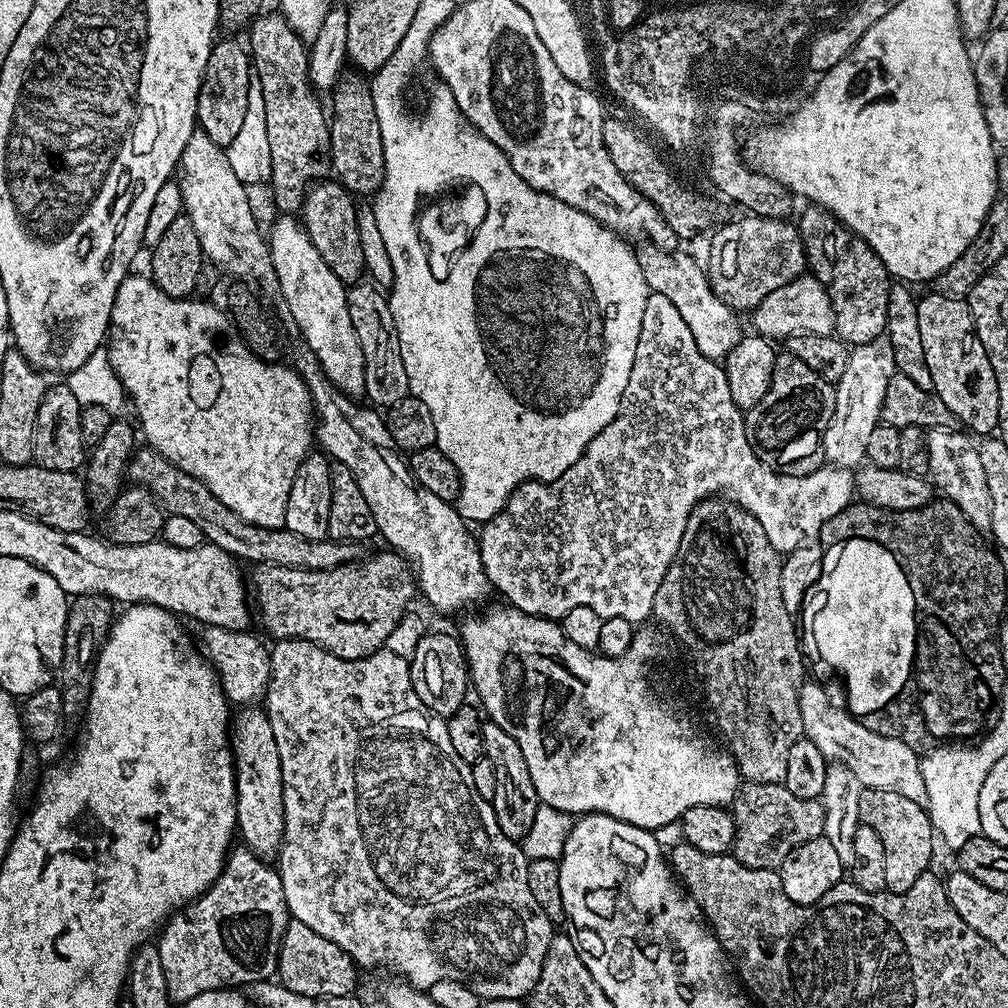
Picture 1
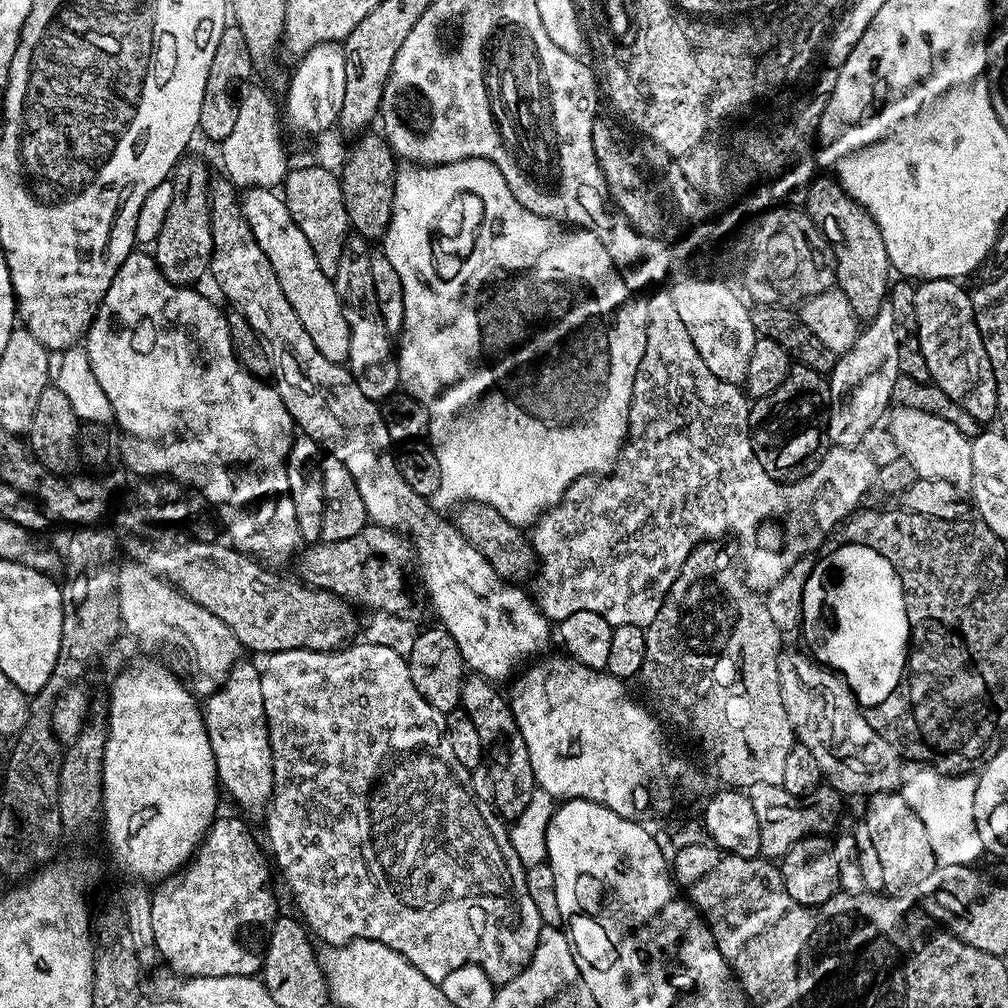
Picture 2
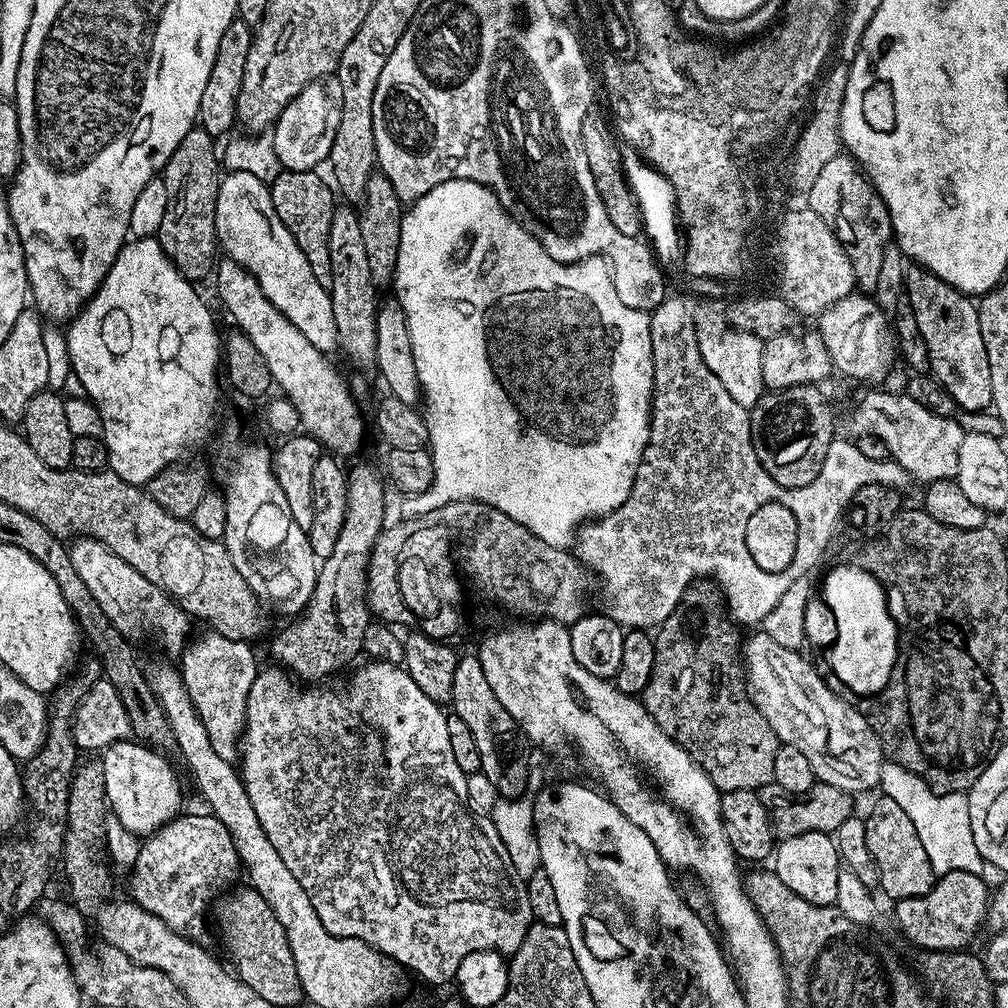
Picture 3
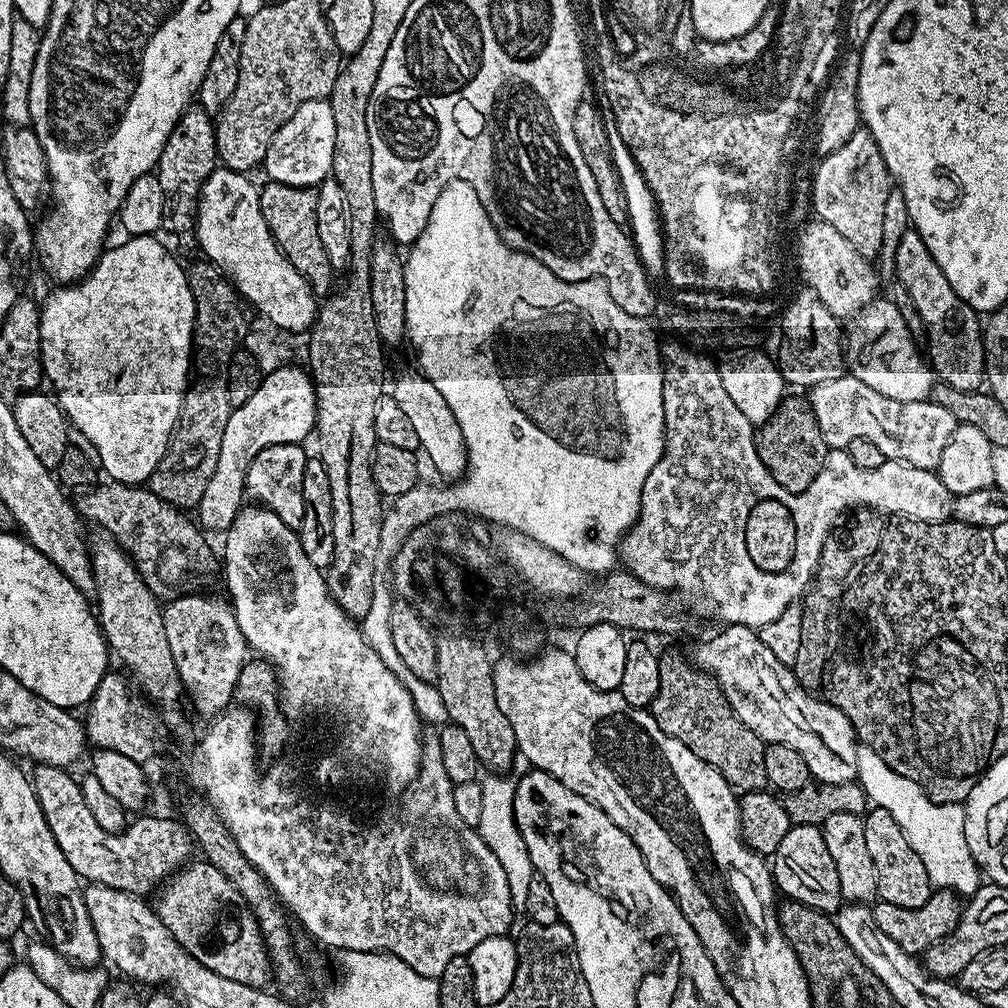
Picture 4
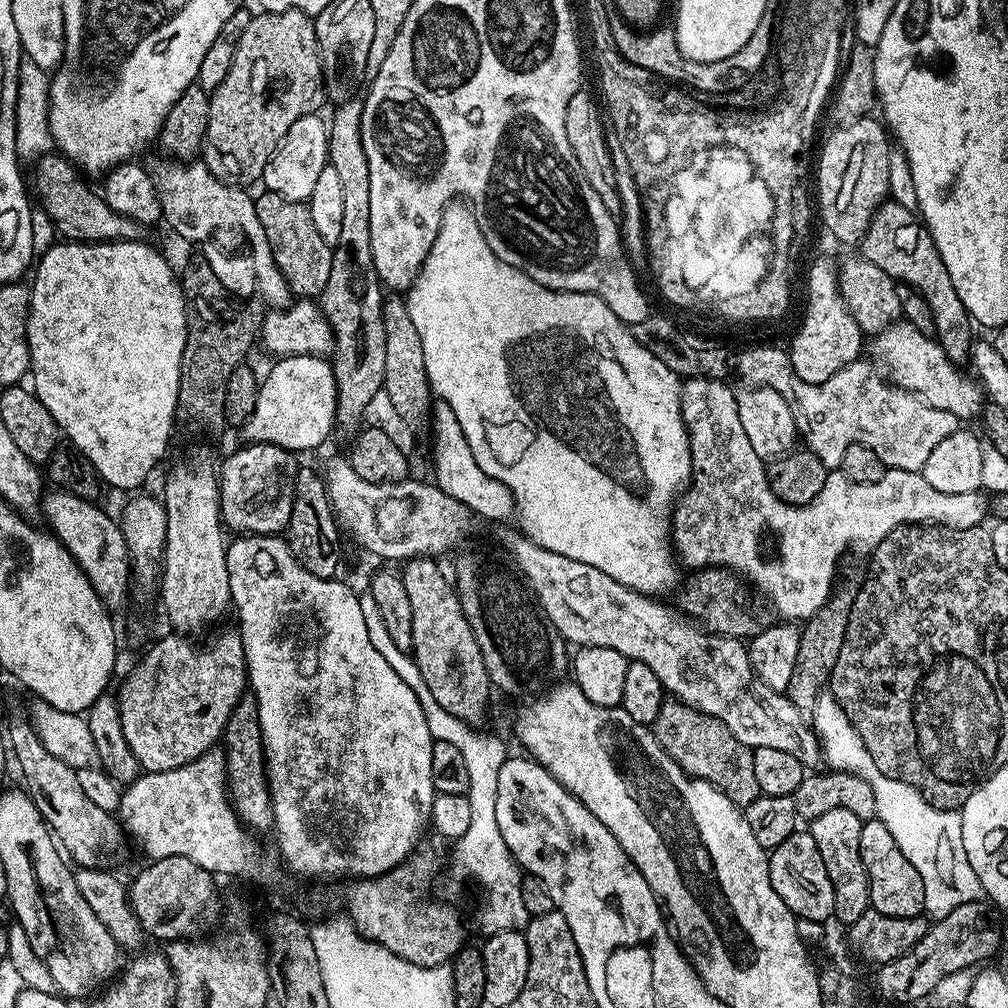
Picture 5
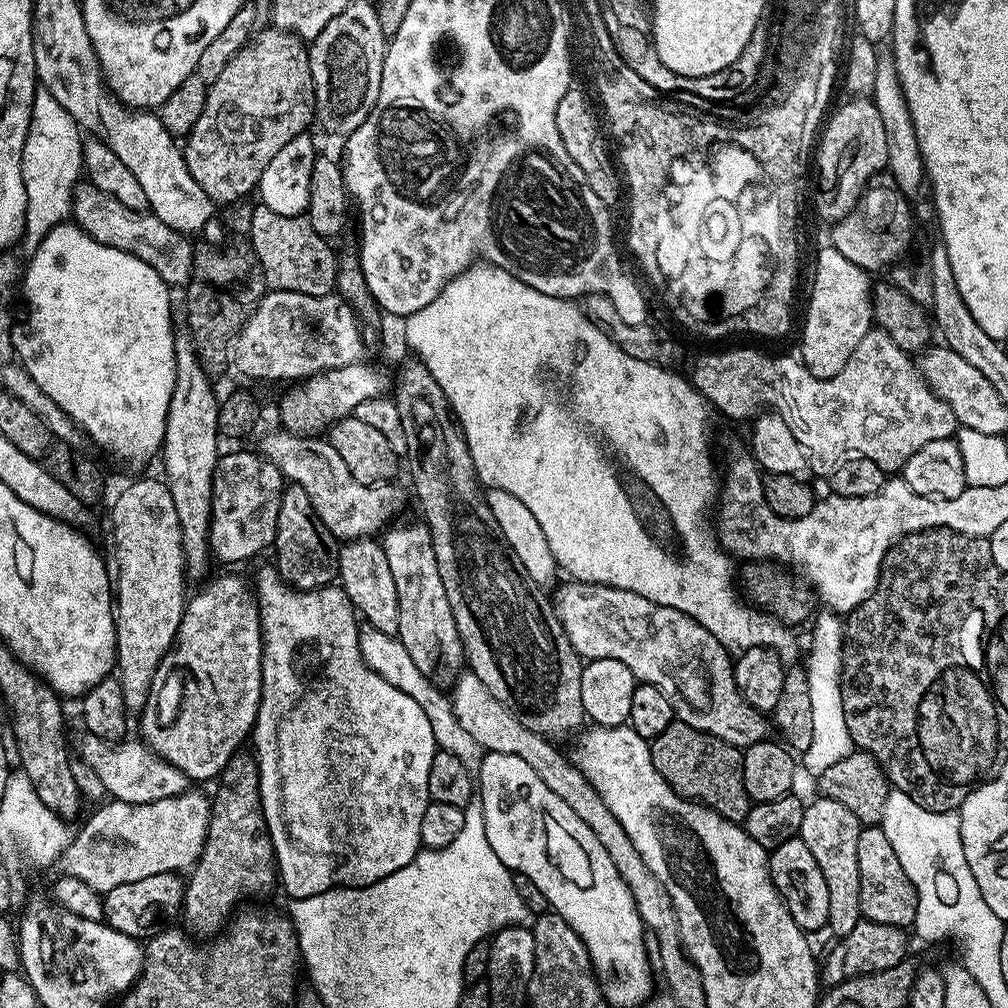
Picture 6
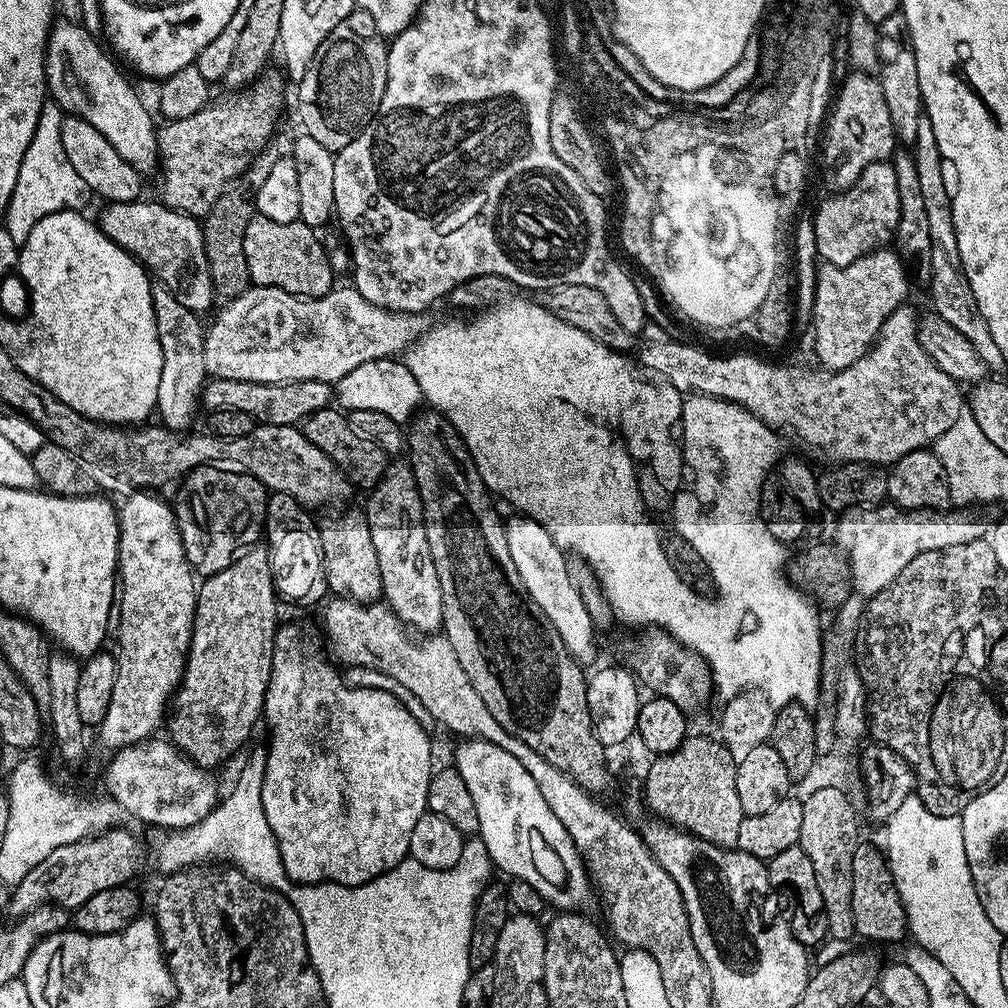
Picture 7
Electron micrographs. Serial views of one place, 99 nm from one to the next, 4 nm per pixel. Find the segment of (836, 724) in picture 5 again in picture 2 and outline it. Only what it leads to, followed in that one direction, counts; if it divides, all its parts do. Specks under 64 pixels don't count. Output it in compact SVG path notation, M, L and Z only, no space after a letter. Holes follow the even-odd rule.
M908 762L901 770L900 788L914 814L922 818L926 834L930 834L930 850L934 850L937 865L975 865L986 849L978 834L974 818L974 794L977 777L972 774L945 774L931 764Z

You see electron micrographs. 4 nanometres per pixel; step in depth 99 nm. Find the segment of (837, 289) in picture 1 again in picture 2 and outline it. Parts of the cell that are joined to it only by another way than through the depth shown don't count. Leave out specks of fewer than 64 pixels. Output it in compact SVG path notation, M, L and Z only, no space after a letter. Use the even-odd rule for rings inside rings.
M828 174L822 176L813 179L803 207L832 245L832 253L836 256L836 284L840 292L846 294L857 321L869 322L889 299L890 265L886 242L882 242L882 234L874 218L870 218L868 211L846 194L839 180Z

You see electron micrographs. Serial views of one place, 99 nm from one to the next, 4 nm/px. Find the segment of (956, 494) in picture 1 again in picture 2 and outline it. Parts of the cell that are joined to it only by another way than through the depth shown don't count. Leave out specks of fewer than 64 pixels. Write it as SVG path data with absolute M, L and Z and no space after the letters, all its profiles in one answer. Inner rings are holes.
M898 407L891 409L886 426L890 434L894 434L900 454L910 460L919 479L941 480L961 490L971 489L974 478L974 462L970 455L972 442L958 430L958 426L946 422L946 418L938 418L938 414L926 414L926 410Z

